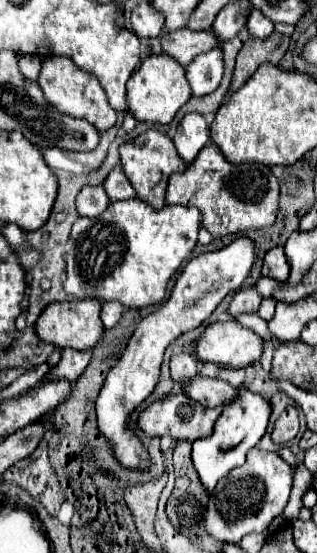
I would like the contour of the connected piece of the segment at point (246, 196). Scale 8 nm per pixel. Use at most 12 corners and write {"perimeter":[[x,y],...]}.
{"perimeter":[[209,141],[165,201],[213,237],[271,227],[279,181]]}

